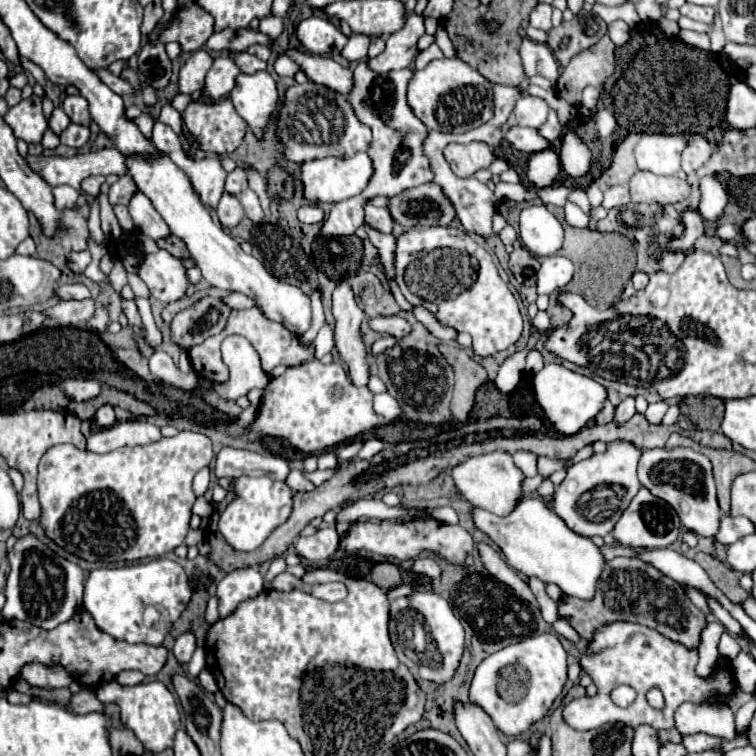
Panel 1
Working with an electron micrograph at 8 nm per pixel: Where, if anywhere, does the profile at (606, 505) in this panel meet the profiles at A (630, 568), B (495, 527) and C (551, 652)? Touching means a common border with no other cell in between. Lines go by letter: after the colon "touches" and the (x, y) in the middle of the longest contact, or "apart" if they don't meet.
A: apart
B: touches (567, 524)
C: apart

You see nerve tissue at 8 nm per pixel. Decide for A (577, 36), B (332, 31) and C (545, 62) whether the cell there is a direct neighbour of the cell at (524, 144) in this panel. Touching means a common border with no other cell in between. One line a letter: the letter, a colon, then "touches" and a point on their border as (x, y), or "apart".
A: apart
B: apart
C: apart

